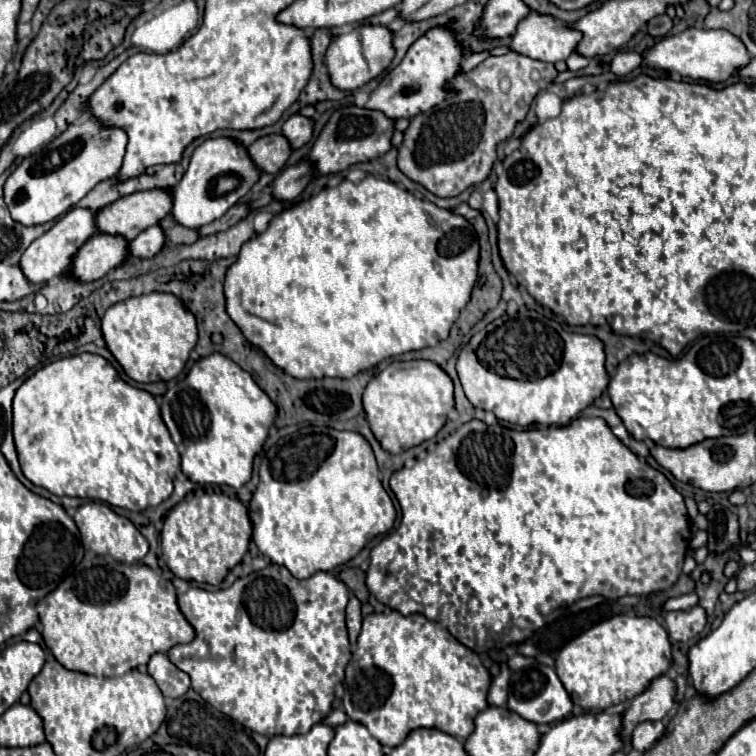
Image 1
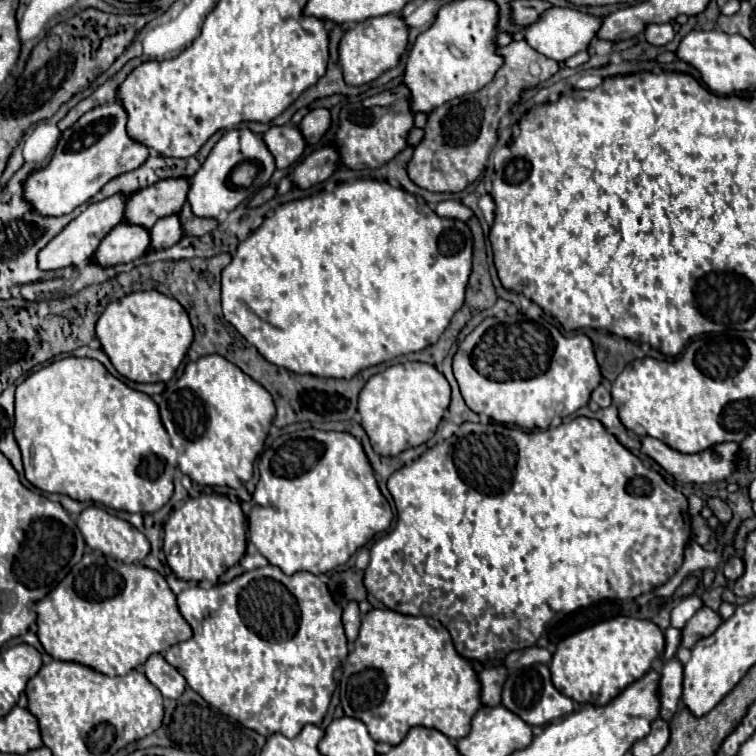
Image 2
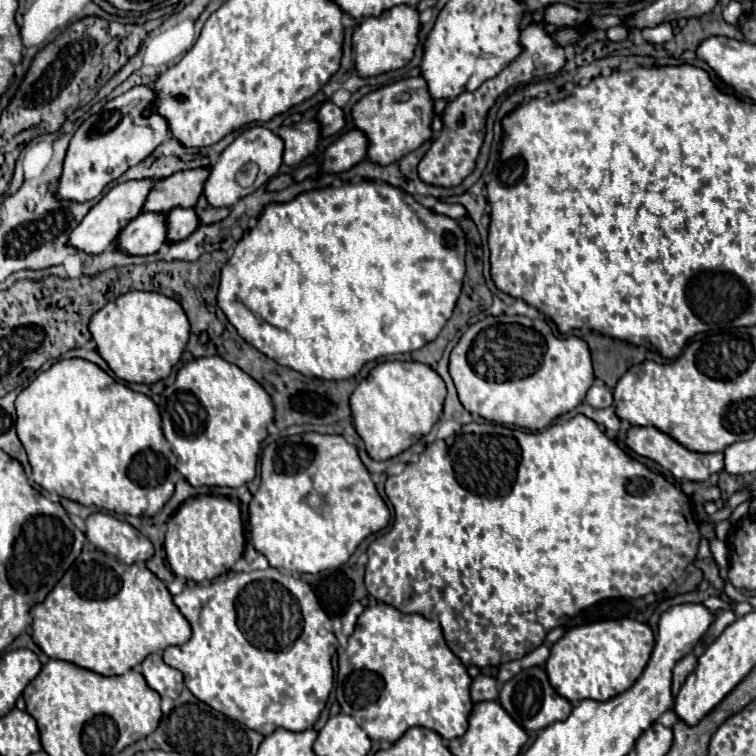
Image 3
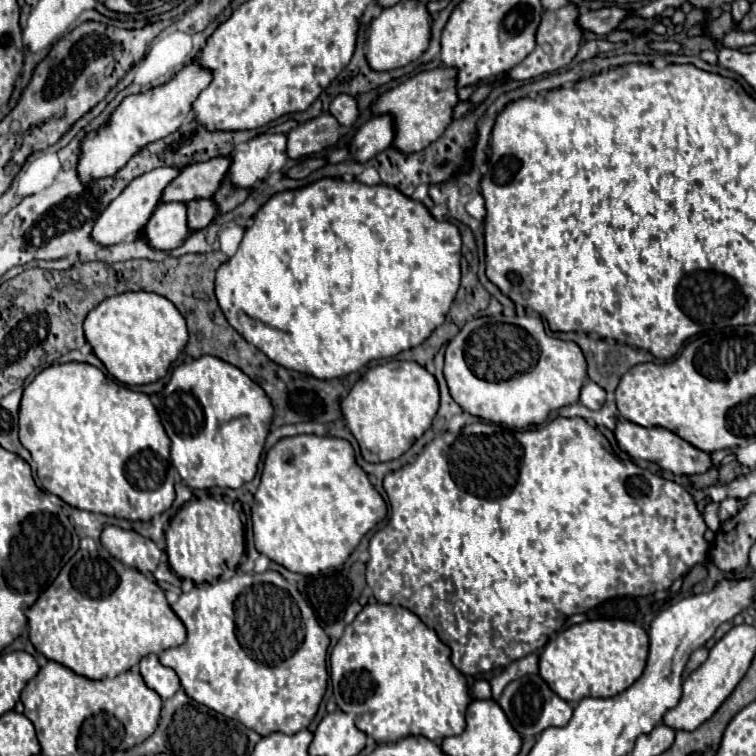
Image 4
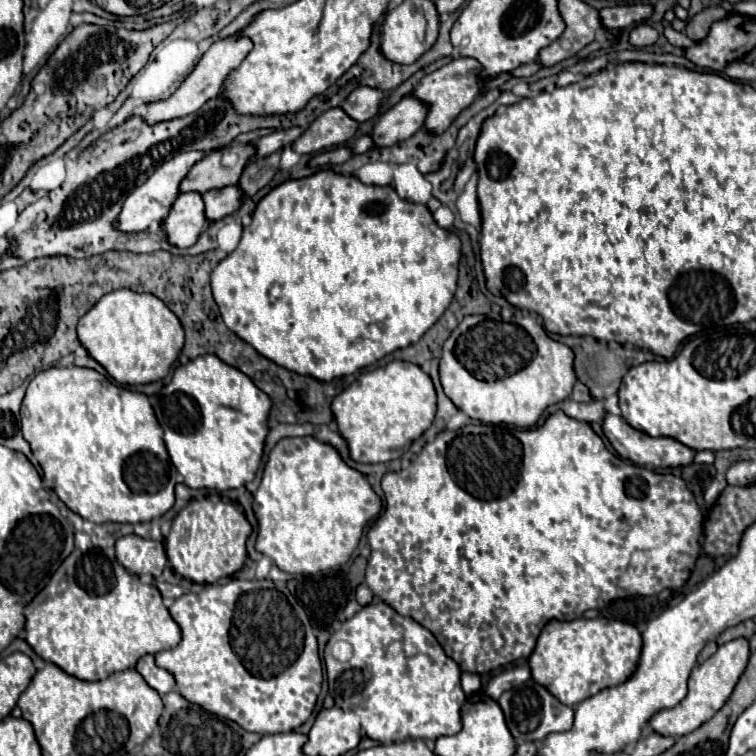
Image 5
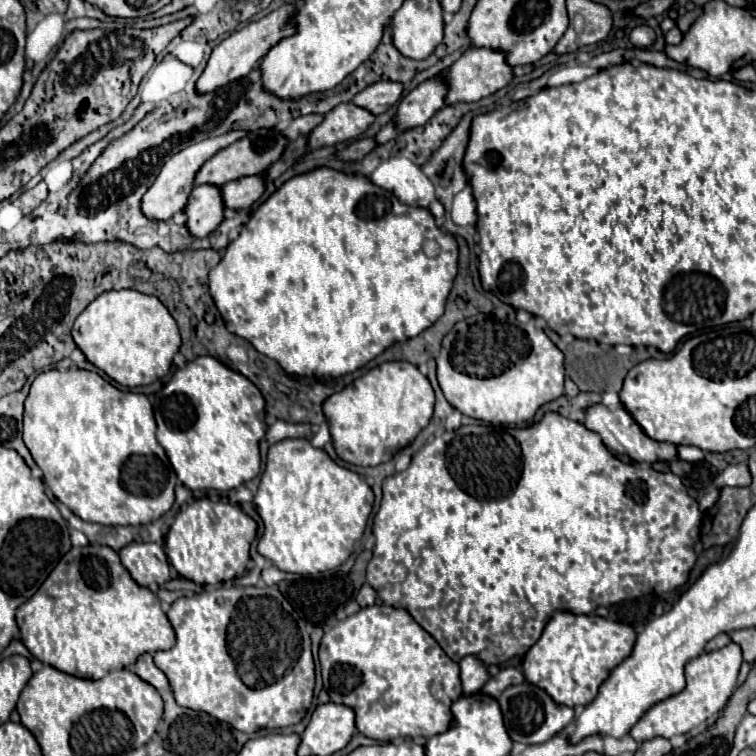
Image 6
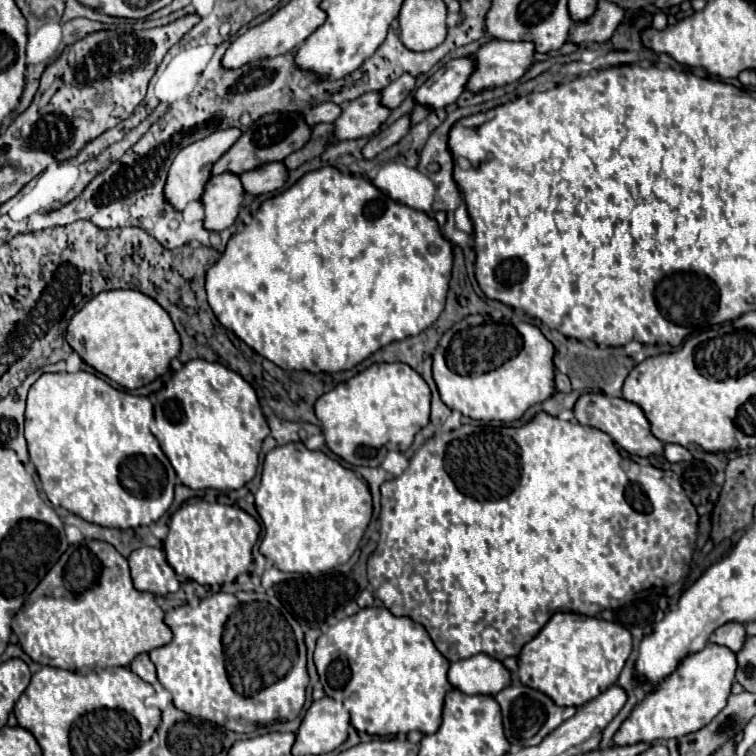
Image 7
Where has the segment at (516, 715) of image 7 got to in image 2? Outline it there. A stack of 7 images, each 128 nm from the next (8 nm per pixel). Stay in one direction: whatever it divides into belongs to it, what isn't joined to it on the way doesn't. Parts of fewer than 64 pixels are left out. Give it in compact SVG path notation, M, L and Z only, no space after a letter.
M534 664L528 668L510 670L510 676L502 690L502 706L508 708L510 712L518 714L530 726L544 726L574 710L574 702L554 688L550 668L546 664Z

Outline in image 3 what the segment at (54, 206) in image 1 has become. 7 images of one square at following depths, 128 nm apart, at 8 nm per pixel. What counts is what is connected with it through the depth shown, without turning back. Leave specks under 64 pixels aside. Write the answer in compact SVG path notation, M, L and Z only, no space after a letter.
M134 86L126 94L106 102L104 108L98 114L92 114L90 118L86 118L80 124L80 128L74 132L74 136L70 140L70 146L66 150L62 174L60 174L60 180L58 180L58 186L56 186L56 200L62 200L62 202L64 200L68 200L68 202L88 202L88 200L96 198L112 180L120 178L128 168L142 162L146 156L150 156L154 152L156 146L160 146L162 142L166 142L170 138L168 124L164 122L162 116L158 116L156 112L148 118L142 116L142 110L148 108L154 100L156 100L156 94L154 94L152 88Z

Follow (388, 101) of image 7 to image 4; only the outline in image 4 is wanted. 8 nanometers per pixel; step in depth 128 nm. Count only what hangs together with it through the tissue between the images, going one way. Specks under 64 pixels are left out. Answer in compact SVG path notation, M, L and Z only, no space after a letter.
M338 94L332 102L330 102L330 114L338 120L340 126L350 128L356 118L358 118L358 108L356 108L356 100L348 94Z

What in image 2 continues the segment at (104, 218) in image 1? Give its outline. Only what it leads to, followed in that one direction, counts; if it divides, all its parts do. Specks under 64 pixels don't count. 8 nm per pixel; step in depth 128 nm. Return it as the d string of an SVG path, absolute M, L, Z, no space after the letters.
M186 178L160 180L126 198L124 222L150 230L156 220L178 214L186 202L186 196L188 196Z

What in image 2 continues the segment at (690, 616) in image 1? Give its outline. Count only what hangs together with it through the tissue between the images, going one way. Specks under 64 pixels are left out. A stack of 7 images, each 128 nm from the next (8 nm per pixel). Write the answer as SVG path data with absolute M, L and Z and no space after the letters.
M700 608L682 628L682 646L684 648L692 648L696 644L698 638L706 638L710 636L718 626L720 626L722 618L710 610L710 608Z

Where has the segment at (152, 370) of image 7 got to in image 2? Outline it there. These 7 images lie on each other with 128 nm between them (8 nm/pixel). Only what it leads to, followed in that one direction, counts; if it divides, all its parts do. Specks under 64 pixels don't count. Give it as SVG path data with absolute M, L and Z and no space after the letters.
M156 290L132 292L122 300L110 302L98 318L96 334L112 366L132 382L168 382L194 338L188 312L182 304Z

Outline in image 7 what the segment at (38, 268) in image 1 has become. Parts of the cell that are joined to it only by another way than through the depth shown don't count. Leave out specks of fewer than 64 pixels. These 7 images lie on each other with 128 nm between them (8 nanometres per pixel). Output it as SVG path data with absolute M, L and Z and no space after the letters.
M238 128L218 130L218 132L214 132L214 134L206 136L206 138L202 138L202 140L198 140L198 142L190 144L190 146L182 148L182 150L176 154L176 158L174 158L174 162L172 162L170 170L168 170L168 178L166 178L166 184L164 184L164 200L166 200L174 210L178 210L178 212L182 212L188 202L200 200L200 196L202 196L202 192L204 192L204 184L206 184L208 178L210 178L212 164L240 138L240 134L242 134L242 132L240 132Z

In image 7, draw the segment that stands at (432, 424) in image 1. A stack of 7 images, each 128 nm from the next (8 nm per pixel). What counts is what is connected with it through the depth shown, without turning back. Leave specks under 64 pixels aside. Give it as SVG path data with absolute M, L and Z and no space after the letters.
M404 362L372 364L348 382L320 396L316 416L322 422L326 446L352 466L380 466L388 450L408 450L416 432L430 418L430 388Z

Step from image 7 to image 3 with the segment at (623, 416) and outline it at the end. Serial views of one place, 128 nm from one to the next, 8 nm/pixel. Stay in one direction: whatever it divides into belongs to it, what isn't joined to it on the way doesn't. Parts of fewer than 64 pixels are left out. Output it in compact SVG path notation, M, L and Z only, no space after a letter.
M632 426L632 428L628 430L626 444L628 444L628 448L632 448L636 454L646 456L646 458L658 462L664 470L670 470L676 480L702 482L702 480L708 480L712 474L720 474L720 472L724 470L724 454L722 454L722 452L714 452L714 454L690 452L690 450L686 450L682 444L678 444L676 440L672 440L670 436L666 436L664 432L660 432L658 428Z

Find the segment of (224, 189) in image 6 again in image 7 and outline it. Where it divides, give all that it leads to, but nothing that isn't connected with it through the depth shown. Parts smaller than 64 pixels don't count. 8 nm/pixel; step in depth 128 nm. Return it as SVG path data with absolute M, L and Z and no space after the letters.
M272 162L260 168L242 172L240 182L244 184L246 196L260 196L260 194L268 194L282 188L286 182L286 176L288 176L286 166L282 162Z

